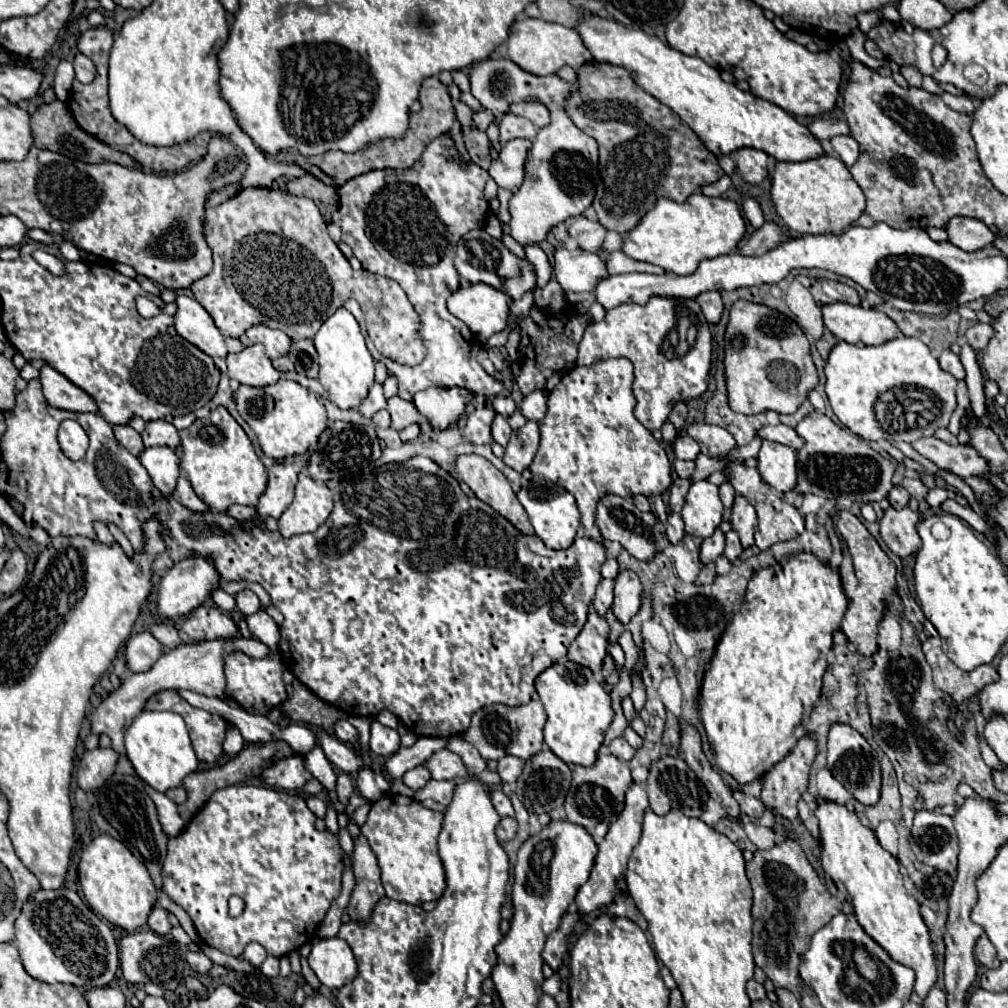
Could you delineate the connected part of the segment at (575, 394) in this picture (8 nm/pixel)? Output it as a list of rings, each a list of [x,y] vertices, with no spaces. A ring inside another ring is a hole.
[[[627,358],[569,370],[547,394],[547,412],[539,420],[541,444],[529,466],[533,474],[557,482],[575,496],[583,528],[599,544],[605,540],[595,524],[595,508],[603,496],[657,496],[671,486],[671,464],[663,446],[633,416],[633,378],[633,364]]]

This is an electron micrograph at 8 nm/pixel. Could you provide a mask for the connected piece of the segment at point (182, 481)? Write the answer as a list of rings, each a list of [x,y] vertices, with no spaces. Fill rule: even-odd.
[[[179,476],[179,480],[177,480],[175,498],[177,498],[185,508],[189,508],[189,510],[193,510],[193,512],[205,512],[205,510],[209,510],[207,504],[193,492],[193,488],[191,488],[191,484],[189,484],[189,480],[187,480],[185,476]]]

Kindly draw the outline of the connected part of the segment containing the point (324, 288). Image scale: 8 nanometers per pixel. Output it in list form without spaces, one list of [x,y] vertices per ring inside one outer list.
[[[243,188],[219,206],[207,208],[205,236],[213,250],[213,270],[207,278],[193,282],[191,292],[195,300],[213,316],[215,326],[225,336],[239,338],[247,328],[265,324],[269,328],[283,330],[291,340],[313,338],[321,324],[335,314],[347,298],[355,298],[363,306],[369,336],[381,356],[405,366],[423,362],[425,348],[419,336],[419,314],[407,300],[403,288],[391,278],[375,276],[364,269],[353,270],[337,244],[329,238],[327,224],[323,222],[313,200],[299,198],[283,190]]]

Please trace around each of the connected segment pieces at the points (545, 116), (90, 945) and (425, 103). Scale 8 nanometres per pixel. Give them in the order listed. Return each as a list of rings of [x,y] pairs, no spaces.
[[[519,102],[509,104],[509,112],[515,116],[529,118],[537,128],[543,128],[549,124],[549,110],[541,102]]]
[[[61,888],[61,890],[39,890],[23,904],[23,912],[15,922],[17,936],[15,946],[21,954],[25,970],[41,982],[49,984],[75,984],[79,988],[101,988],[107,986],[115,972],[117,972],[117,942],[109,930],[109,926],[79,898],[75,890]]]
[[[431,76],[425,78],[421,84],[421,94],[419,94],[419,102],[421,102],[421,112],[411,114],[409,118],[409,130],[405,132],[403,138],[397,140],[383,140],[379,144],[373,144],[369,148],[365,148],[363,152],[355,152],[355,154],[345,154],[345,152],[325,152],[321,156],[299,156],[295,150],[283,150],[279,156],[267,156],[269,160],[287,160],[287,162],[297,162],[299,166],[303,166],[309,174],[313,174],[315,178],[319,178],[321,182],[329,184],[329,186],[343,186],[347,180],[371,172],[371,170],[383,170],[383,168],[395,168],[395,170],[403,170],[403,168],[411,168],[423,154],[425,146],[435,140],[439,134],[445,134],[451,130],[453,122],[455,122],[455,110],[451,104],[451,96],[447,92],[447,86],[443,86],[439,82],[439,78]]]

